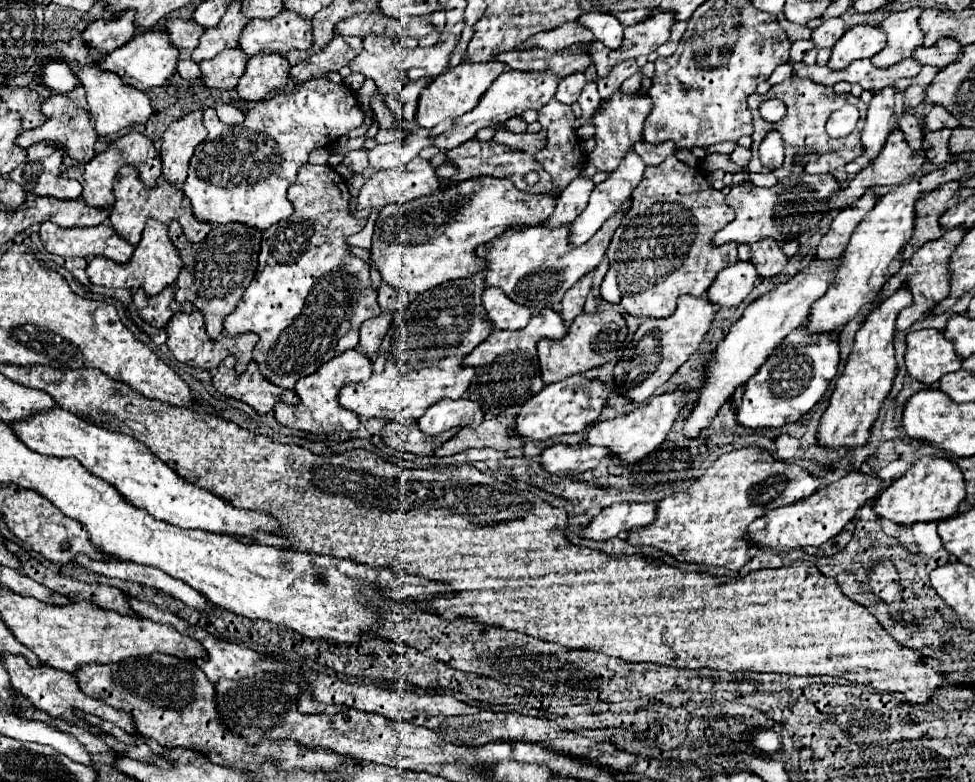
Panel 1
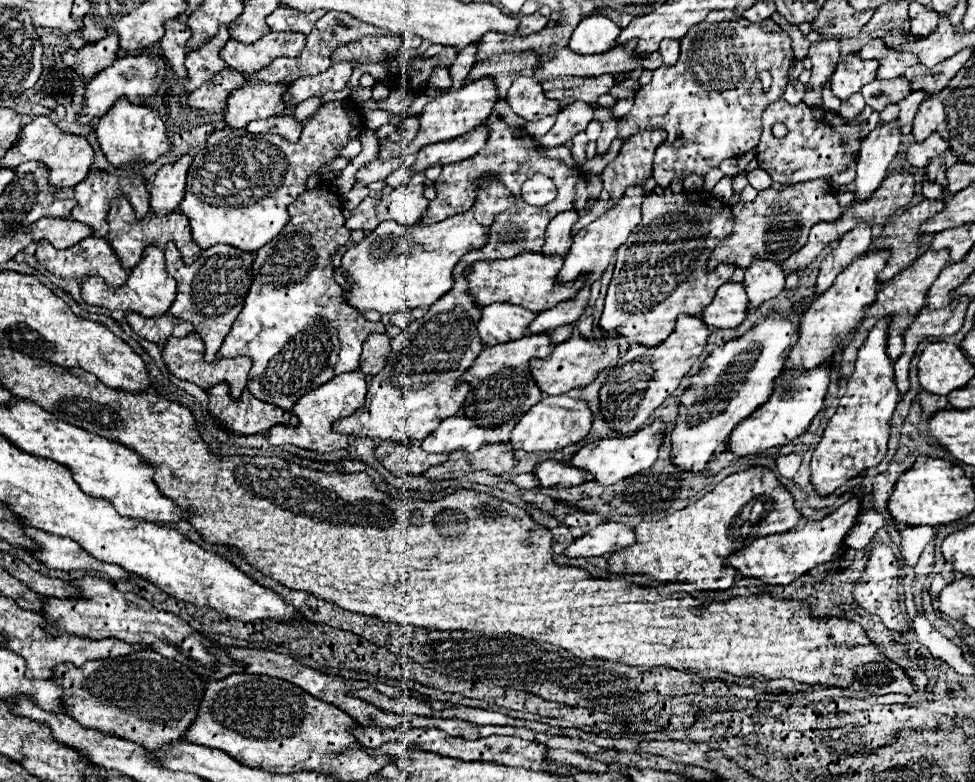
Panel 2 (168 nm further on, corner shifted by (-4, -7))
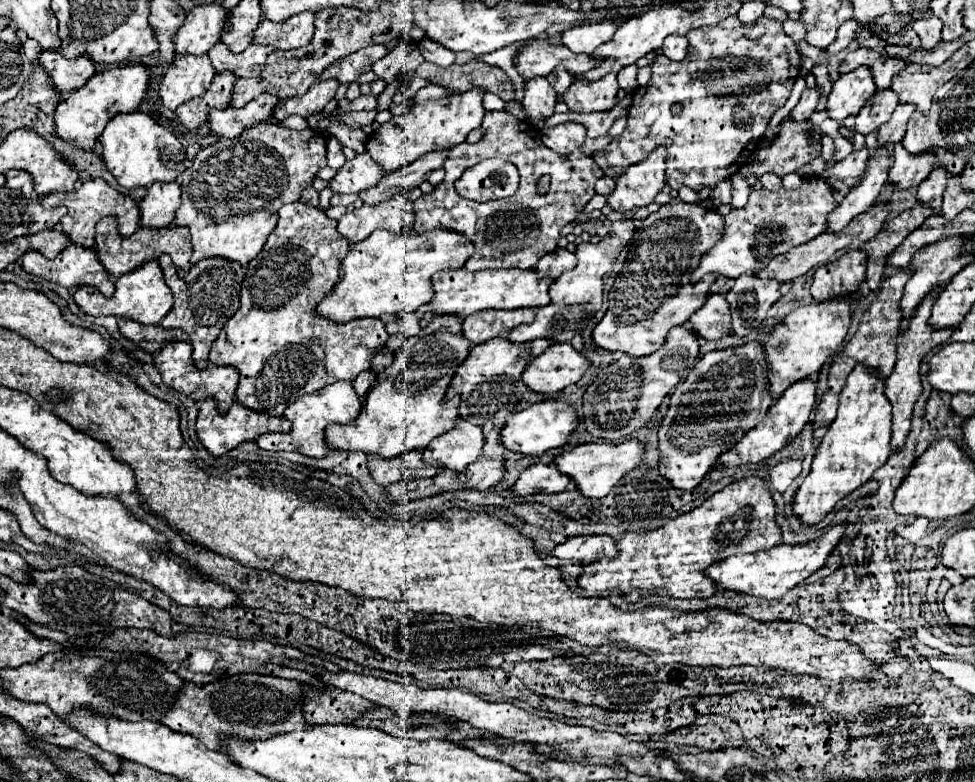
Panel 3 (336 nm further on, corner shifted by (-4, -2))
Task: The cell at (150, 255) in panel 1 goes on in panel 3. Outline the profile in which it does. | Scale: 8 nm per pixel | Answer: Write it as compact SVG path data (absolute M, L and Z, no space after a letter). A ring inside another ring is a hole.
M148 261L148 263L144 263L144 267L138 267L136 271L118 277L114 281L114 287L116 289L114 289L112 297L98 295L98 291L94 291L94 287L80 287L72 297L74 297L76 305L88 315L126 317L126 319L138 321L142 325L158 325L172 307L172 295L170 295L168 285L162 279L162 269L158 267L158 261Z

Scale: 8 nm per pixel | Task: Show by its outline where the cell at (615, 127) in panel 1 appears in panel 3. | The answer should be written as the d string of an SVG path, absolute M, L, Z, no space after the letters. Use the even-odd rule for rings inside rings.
M658 147L646 161L628 167L624 175L616 179L616 191L608 197L608 205L614 211L628 213L654 203L654 197L664 191L666 185L666 157L666 149Z

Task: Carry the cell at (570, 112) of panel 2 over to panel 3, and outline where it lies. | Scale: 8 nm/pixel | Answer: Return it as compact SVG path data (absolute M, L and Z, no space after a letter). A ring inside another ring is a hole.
M562 123L542 129L542 141L548 149L566 157L574 153L586 139L586 129L578 123Z

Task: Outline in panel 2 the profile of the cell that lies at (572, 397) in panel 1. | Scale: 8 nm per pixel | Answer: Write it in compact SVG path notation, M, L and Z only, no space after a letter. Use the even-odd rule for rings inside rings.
M568 394L546 396L534 408L530 408L530 412L526 412L520 418L520 422L516 424L516 428L512 430L512 434L510 434L512 448L524 450L524 452L562 450L568 444L576 444L576 442L584 440L592 428L592 422L594 422L594 414L584 400L570 398Z

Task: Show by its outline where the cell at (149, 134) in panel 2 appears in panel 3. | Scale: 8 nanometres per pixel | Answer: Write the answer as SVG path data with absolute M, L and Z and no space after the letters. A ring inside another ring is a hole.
M134 111L126 115L116 115L104 129L102 137L102 159L108 171L116 177L118 185L126 189L150 187L154 183L172 183L184 173L186 149L182 143L156 121L152 121L146 113Z

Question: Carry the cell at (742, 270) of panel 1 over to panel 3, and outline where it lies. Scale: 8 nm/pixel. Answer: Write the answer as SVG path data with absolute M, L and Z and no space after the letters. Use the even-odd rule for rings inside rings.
M710 295L704 307L700 307L688 319L692 331L702 339L720 339L730 335L730 307L724 295Z

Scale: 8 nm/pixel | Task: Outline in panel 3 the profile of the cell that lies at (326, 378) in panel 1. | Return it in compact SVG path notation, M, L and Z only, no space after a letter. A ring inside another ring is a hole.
M332 383L326 385L310 395L300 397L296 403L292 403L286 411L284 411L284 419L288 419L292 423L292 431L290 433L270 433L270 435L260 435L256 445L264 451L298 451L306 457L324 457L328 453L328 447L324 443L324 429L326 425L332 423L354 423L354 419L358 417L362 403L352 387L352 383Z

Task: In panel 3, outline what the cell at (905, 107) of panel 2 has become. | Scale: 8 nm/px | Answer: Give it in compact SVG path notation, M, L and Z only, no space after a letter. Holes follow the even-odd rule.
M898 105L896 111L892 113L890 121L886 125L882 125L882 129L878 131L878 145L882 143L882 147L892 147L896 143L900 143L900 139L906 133L906 123L910 119L910 115L916 111L914 105Z

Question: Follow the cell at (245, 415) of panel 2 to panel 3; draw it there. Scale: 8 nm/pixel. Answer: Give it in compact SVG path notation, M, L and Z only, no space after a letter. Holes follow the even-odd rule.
M204 399L200 403L200 409L198 409L198 419L196 419L196 435L198 435L198 441L204 445L204 449L212 455L212 457L222 457L226 455L230 449L238 447L240 443L244 441L254 441L258 439L260 435L264 433L288 433L290 431L290 423L282 417L268 417L268 415L262 415L262 413L256 413L256 411L246 411L246 407L242 407L238 401L224 413L220 415L216 411L216 403L214 399Z

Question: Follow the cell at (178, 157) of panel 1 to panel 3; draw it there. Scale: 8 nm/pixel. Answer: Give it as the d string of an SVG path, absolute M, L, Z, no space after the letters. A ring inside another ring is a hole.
M154 183L148 195L138 203L140 225L148 229L166 229L174 221L174 213L180 207L178 183L166 183L166 187Z

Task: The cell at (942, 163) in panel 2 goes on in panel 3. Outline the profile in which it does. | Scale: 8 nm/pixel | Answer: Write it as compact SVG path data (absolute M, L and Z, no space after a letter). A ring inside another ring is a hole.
M942 169L932 171L932 173L928 175L928 179L922 181L922 185L918 187L916 199L918 199L922 205L926 205L926 207L938 211L940 205L942 205L942 193L944 193L944 189L946 189L946 181L948 181L948 179L946 179L946 171L942 171Z

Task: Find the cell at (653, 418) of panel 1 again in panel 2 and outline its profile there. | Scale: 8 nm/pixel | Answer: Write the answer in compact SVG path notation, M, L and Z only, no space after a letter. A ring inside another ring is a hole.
M656 418L652 424L640 428L638 432L634 434L628 434L628 436L618 436L618 438L600 438L596 442L586 442L570 460L570 464L578 466L578 468L584 468L588 472L594 474L594 478L608 486L608 484L616 484L628 476L634 476L642 470L648 470L656 458L658 458L658 450L662 446L662 440L664 440L664 432L666 432L666 422Z

